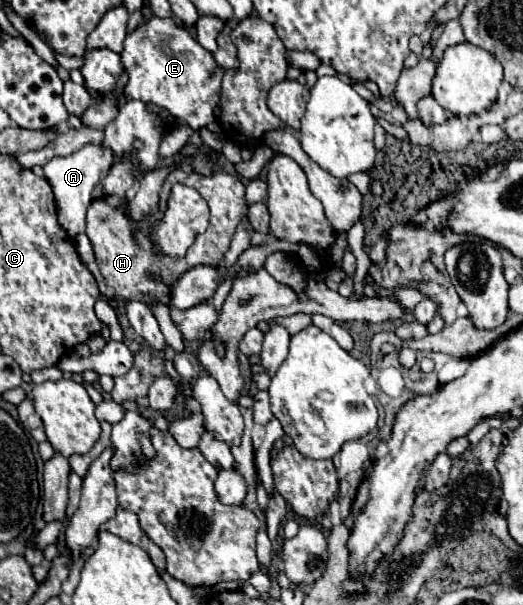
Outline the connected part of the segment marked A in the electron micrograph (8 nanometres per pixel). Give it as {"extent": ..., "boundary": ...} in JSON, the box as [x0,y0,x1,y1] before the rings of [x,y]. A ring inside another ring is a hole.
{"extent":[43,145,115,237],"boundary":[[[85,145],[83,149],[67,155],[67,157],[53,157],[51,161],[45,163],[43,173],[45,173],[45,179],[49,181],[49,185],[53,187],[53,193],[55,193],[59,223],[71,237],[85,231],[87,201],[93,199],[93,189],[99,185],[101,173],[107,171],[113,163],[115,163],[113,151],[103,147],[103,145]]]}

